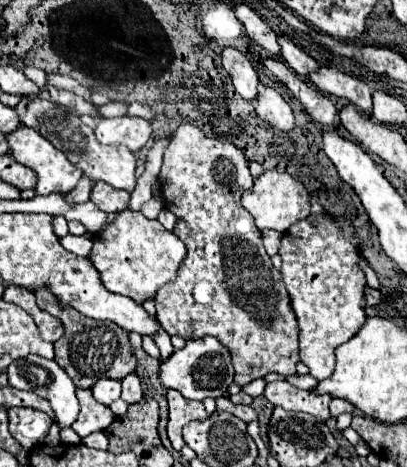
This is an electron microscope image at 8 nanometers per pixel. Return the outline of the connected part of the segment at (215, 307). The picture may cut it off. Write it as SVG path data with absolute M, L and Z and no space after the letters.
M185 123L171 135L171 143L165 149L159 185L165 207L177 217L173 233L187 247L187 255L177 271L177 279L169 281L155 295L157 321L161 327L169 335L179 335L183 339L197 339L205 335L217 337L233 355L237 385L247 385L271 371L285 377L293 375L295 365L299 363L297 317L293 315L281 273L273 267L271 257L263 249L261 231L241 205L241 193L253 185L249 161L245 159L243 151L231 141L207 137L199 127Z

